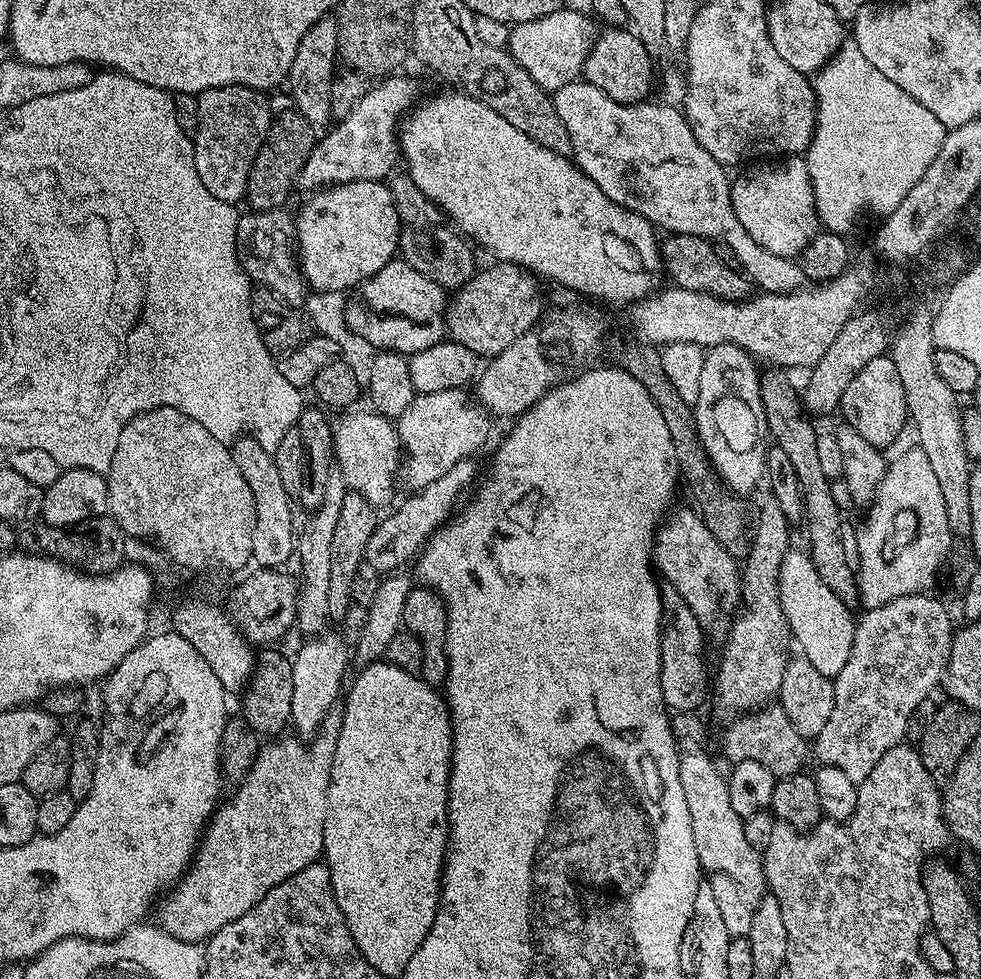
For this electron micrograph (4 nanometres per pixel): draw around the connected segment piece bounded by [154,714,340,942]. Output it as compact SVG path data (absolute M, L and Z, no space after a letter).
M329 714L321 724L320 731L307 743L295 735L285 735L261 747L256 761L252 763L252 769L233 791L236 793L228 801L225 799L212 813L200 846L192 863L188 865L188 871L159 901L154 917L156 916L155 923L162 931L169 932L179 940L207 941L218 930L222 930L222 926L234 922L234 918L242 918L242 914L254 907L271 888L286 882L286 878L298 874L298 870L306 870L306 866L321 859L324 850L324 823L328 813L330 770L339 733L340 716Z

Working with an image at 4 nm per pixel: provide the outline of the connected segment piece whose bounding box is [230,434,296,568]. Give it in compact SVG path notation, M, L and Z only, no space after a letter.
M250 435L237 436L231 441L234 466L242 470L242 478L246 478L246 486L250 486L250 494L254 494L254 510L256 511L251 554L253 563L260 568L278 568L282 563L293 559L295 555L296 525L292 516L293 497L286 494L282 486L282 478L278 474L276 457L273 453L262 450L258 442Z

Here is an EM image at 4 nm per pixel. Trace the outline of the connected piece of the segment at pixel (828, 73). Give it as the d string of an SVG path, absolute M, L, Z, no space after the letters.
M848 42L841 47L838 55L825 68L814 76L816 90L816 132L812 135L812 144L808 147L806 159L810 178L816 195L816 212L820 215L820 223L829 232L841 234L851 233L856 219L863 212L873 208L876 212L887 214L893 212L914 190L918 178L926 174L926 168L938 154L944 141L946 126L922 102L918 102L896 86L866 62L862 50L858 50L855 42Z

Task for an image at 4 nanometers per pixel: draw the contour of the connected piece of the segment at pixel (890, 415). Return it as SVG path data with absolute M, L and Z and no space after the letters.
M891 355L874 358L855 374L842 395L839 411L844 412L843 423L853 427L878 449L887 449L887 444L894 443L903 434L904 424L906 428L910 420L908 402L906 390L902 388L902 378L898 378L898 366L894 366Z

